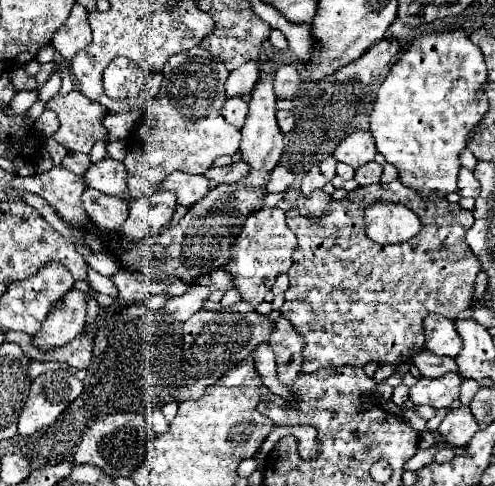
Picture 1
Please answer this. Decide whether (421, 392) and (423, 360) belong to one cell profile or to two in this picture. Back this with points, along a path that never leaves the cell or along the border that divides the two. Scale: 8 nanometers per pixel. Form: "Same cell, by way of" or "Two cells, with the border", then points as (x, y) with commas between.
Two cells, with the border (421, 377), (436, 378), (439, 376), (443, 376), (443, 374), (447, 374), (447, 372), (458, 372)

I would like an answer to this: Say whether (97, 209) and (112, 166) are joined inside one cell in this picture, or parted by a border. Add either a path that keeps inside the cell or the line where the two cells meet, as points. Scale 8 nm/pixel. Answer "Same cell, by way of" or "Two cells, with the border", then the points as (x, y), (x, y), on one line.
Two cells, with the border (86, 188), (95, 189), (96, 191), (102, 192), (103, 194), (108, 194), (109, 196), (120, 195), (120, 197), (122, 199), (125, 199), (128, 203)

